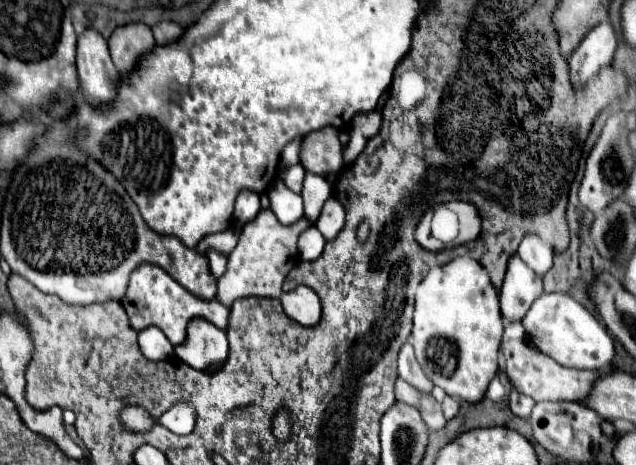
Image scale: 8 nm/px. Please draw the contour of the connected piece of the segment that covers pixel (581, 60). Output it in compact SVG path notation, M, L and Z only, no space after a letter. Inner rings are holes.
M611 22L597 24L573 50L569 56L571 66L571 82L573 86L581 88L589 78L593 78L603 64L613 60L613 54L617 50L617 34Z

